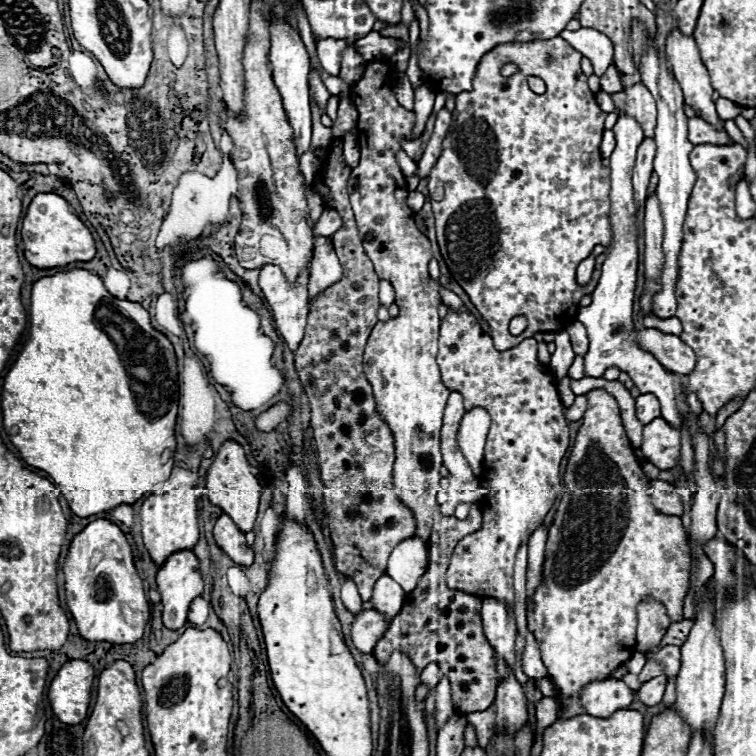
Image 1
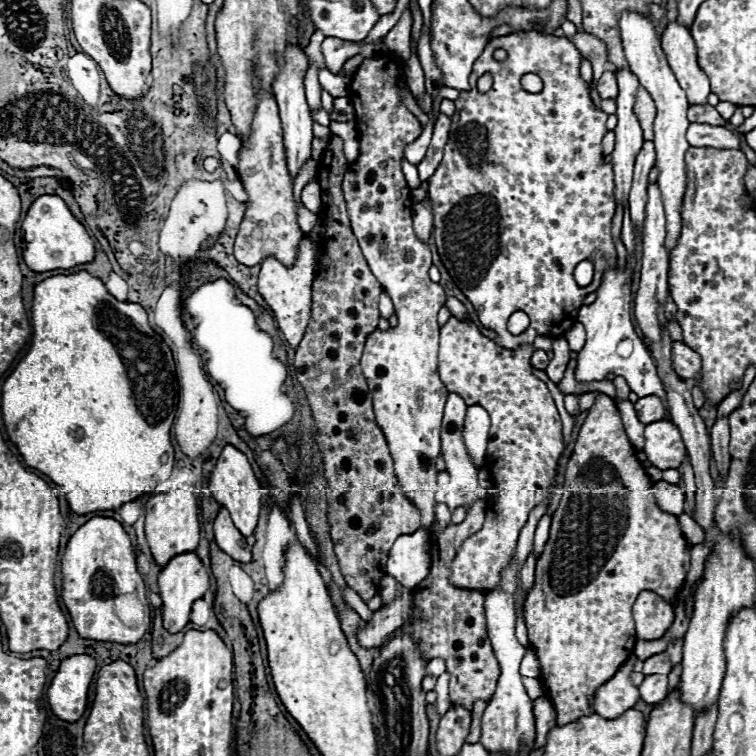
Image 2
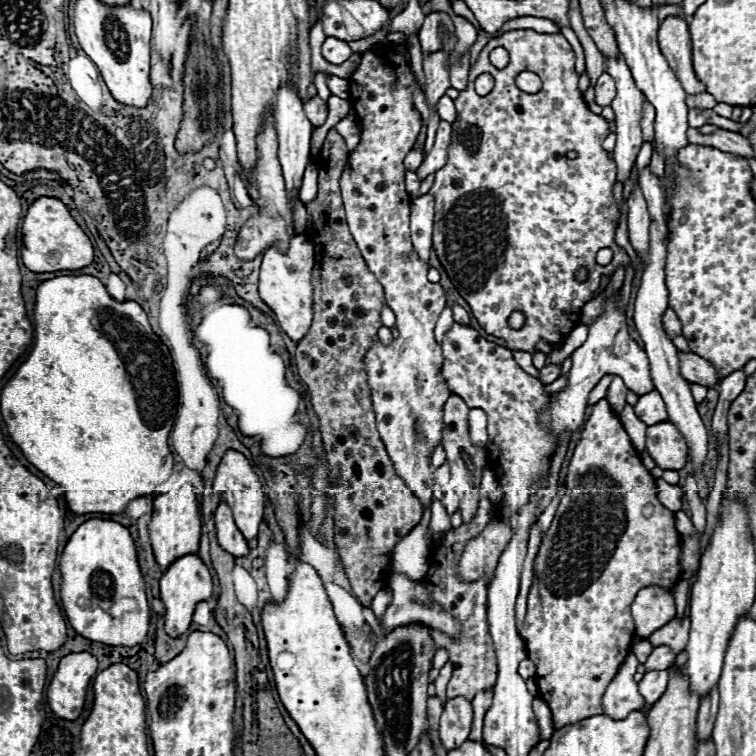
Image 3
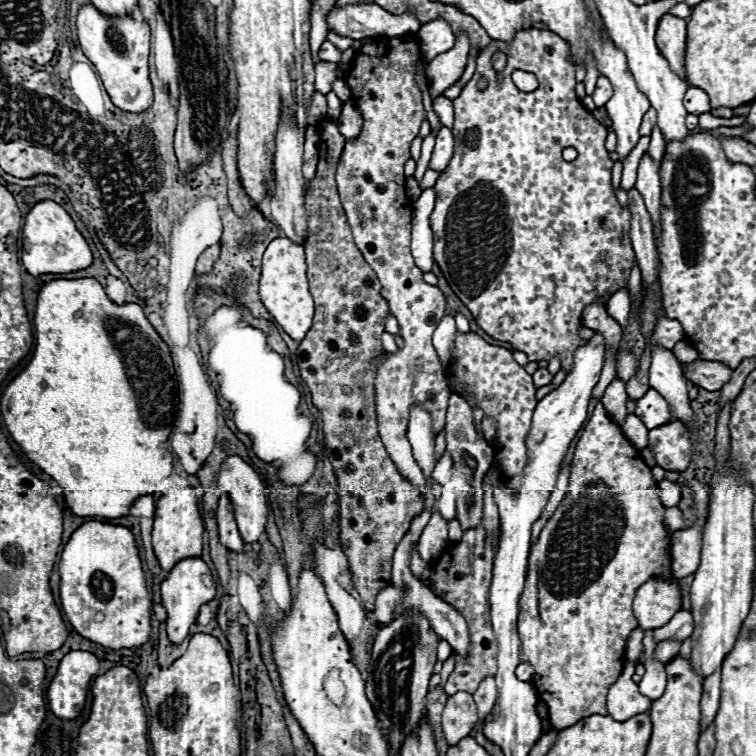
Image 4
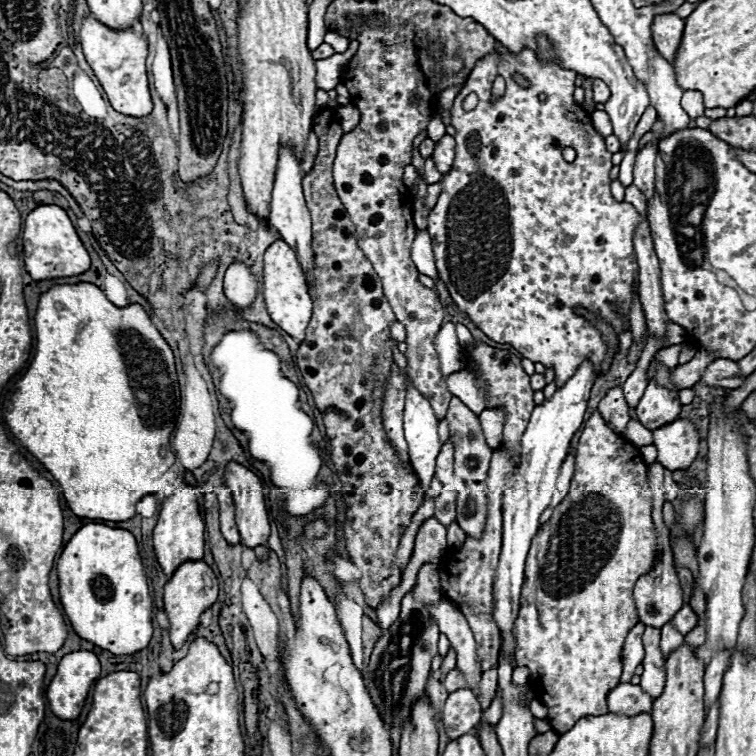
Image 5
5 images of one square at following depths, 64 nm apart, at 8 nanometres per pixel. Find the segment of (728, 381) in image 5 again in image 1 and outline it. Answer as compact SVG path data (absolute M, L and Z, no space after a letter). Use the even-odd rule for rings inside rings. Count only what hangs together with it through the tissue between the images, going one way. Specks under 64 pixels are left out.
M644 328L636 332L636 336L640 346L650 354L654 354L666 370L684 376L688 376L694 370L696 354L678 336L664 334L656 328Z

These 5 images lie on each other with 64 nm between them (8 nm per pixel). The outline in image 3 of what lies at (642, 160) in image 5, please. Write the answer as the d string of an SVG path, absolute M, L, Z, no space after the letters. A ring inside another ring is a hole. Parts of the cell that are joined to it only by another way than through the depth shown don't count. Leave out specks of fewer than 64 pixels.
M646 166L640 172L638 184L640 184L640 190L642 190L644 198L646 198L652 224L650 224L648 262L646 262L646 266L642 270L642 282L640 282L636 304L634 304L634 322L636 322L636 328L638 328L640 338L644 342L644 352L648 354L648 360L650 360L652 384L654 384L654 388L660 392L660 396L666 402L668 420L678 426L678 430L684 434L684 438L688 442L690 456L692 456L692 462L694 462L694 468L696 468L694 476L696 476L696 482L698 482L698 494L700 494L702 502L706 504L708 488L706 488L706 482L704 482L704 476L702 476L702 462L704 462L706 450L708 450L708 434L706 434L706 428L704 428L704 424L702 424L698 412L696 412L696 402L694 402L694 398L690 394L690 382L680 376L680 364L678 364L676 346L666 338L666 334L662 330L662 314L668 308L668 290L666 290L666 284L664 284L664 266L666 266L666 244L664 244L664 240L666 240L666 212L664 210L666 210L666 206L664 206L662 182L660 182L658 176L654 176L650 172L650 166Z

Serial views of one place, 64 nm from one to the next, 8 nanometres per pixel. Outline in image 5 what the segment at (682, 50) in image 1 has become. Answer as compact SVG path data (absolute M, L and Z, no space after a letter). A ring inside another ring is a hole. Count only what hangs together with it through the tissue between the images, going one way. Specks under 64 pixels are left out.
M656 14L654 16L654 22L652 22L654 46L666 60L674 58L680 38L682 38L682 30L684 30L684 20L680 16L676 14Z

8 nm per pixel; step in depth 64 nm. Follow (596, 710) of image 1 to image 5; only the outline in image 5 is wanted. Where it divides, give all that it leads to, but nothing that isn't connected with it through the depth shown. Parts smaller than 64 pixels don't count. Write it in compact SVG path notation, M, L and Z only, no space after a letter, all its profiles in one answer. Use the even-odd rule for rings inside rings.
M618 684L608 694L608 708L616 714L636 716L640 712L652 712L652 696L646 694L640 684Z

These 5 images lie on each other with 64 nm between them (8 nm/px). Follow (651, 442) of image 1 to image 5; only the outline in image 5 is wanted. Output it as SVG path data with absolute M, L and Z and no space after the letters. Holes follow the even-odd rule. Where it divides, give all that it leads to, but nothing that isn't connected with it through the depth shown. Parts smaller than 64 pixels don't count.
M678 418L670 426L652 432L654 446L658 448L658 462L668 470L686 470L698 456L700 438L690 420Z

